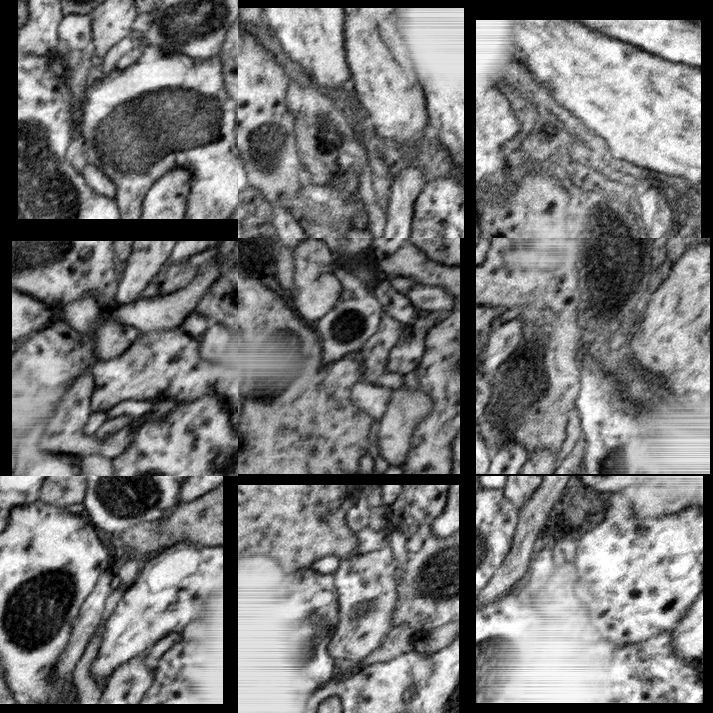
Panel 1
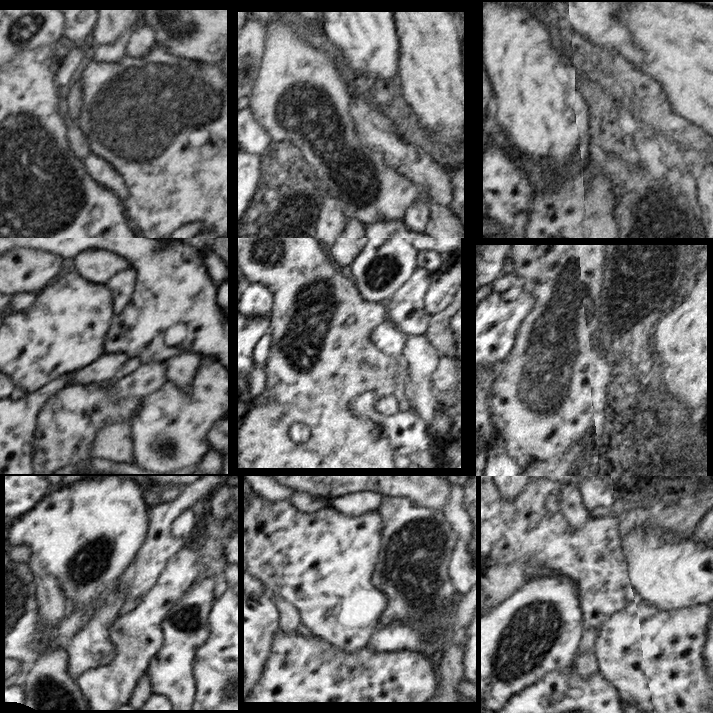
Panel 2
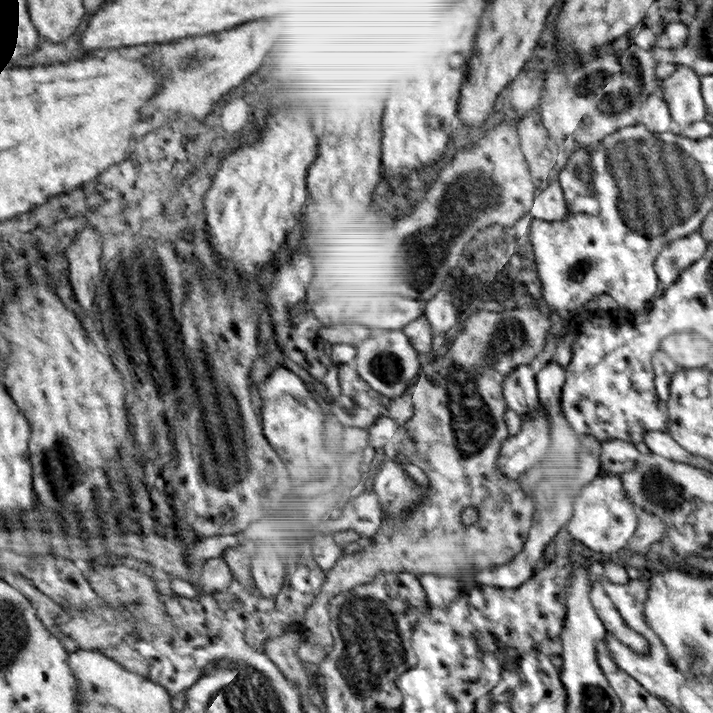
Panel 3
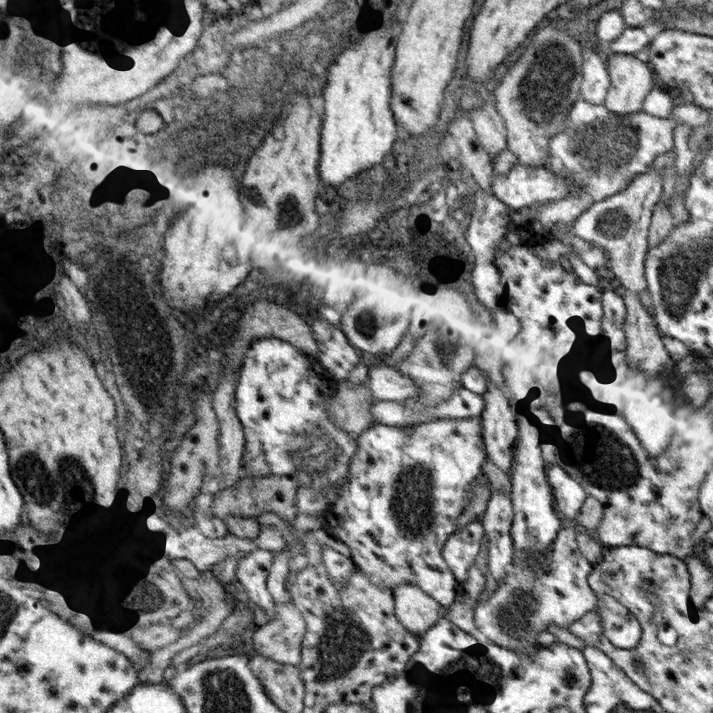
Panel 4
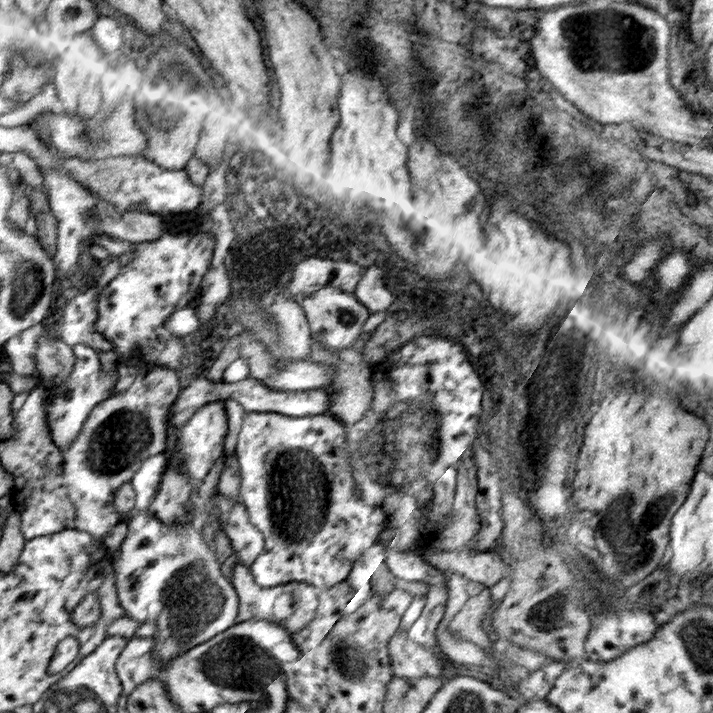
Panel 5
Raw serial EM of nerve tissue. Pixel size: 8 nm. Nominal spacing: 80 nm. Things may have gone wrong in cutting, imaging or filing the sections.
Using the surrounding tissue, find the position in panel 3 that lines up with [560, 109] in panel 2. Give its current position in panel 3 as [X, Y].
[237, 187]

